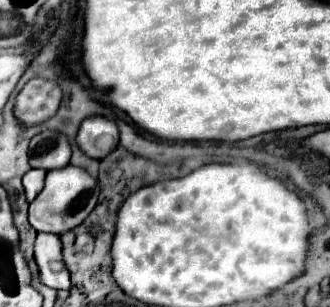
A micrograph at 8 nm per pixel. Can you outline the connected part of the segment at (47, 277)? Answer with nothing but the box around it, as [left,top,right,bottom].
[35,234,71,290]

